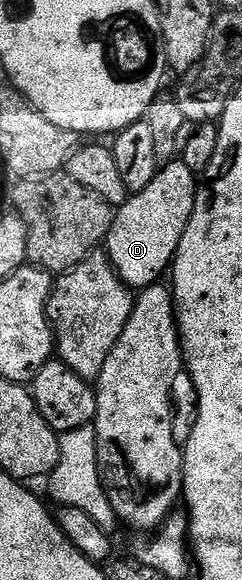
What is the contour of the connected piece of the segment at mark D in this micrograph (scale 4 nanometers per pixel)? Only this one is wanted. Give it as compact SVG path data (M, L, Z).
M179 160L161 166L156 171L154 180L146 184L146 188L135 191L115 211L112 227L106 239L108 246L108 258L113 270L120 276L121 282L133 291L139 292L145 286L154 286L165 277L166 271L176 260L178 244L182 244L182 236L186 232L186 224L190 224L190 216L194 216L194 204L196 203L196 192L198 189L198 178L186 168L186 164Z

